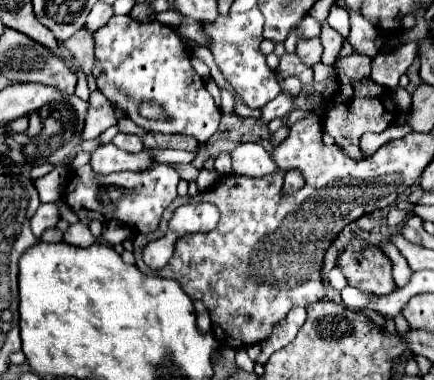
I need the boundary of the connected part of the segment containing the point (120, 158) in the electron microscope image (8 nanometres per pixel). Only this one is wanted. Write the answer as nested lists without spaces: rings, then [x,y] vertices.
[[[104,145],[104,147],[96,147],[92,153],[92,169],[96,173],[116,173],[116,171],[144,171],[144,169],[152,169],[152,165],[156,165],[158,161],[148,153],[148,151],[140,151],[140,153],[128,153],[128,151],[120,151],[116,145]]]

